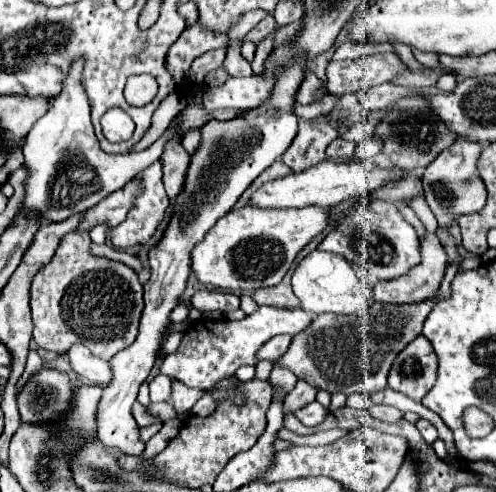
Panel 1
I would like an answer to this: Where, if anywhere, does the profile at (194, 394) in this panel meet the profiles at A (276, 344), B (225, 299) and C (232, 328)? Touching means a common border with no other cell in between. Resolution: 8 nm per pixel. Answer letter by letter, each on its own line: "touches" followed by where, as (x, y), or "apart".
A: apart
B: apart
C: touches (189, 386)

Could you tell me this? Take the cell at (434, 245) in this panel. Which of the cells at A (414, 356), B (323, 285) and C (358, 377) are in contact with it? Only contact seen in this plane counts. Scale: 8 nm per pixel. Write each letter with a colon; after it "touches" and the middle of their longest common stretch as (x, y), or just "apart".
A: apart
B: touches (373, 287)
C: touches (407, 303)

